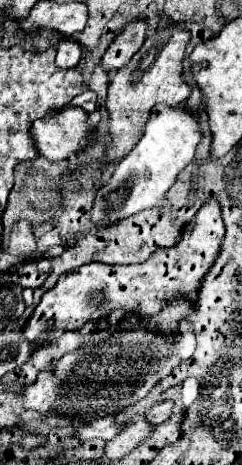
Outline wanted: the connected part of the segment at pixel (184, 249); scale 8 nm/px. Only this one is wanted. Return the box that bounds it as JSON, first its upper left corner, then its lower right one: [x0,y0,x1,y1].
[24,200,224,346]

